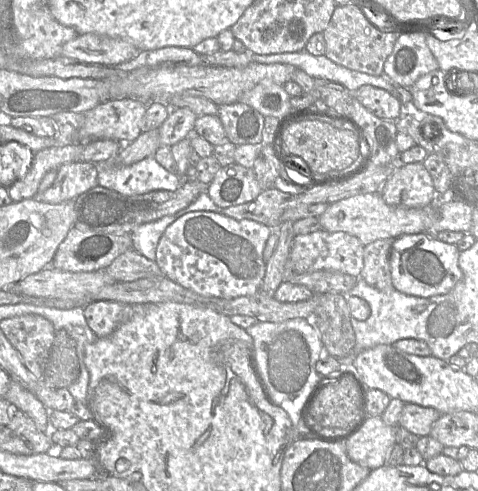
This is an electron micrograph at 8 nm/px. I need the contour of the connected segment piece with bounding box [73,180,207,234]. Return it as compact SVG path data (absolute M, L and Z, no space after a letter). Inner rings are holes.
M199 180L184 181L175 191L157 190L146 194L126 196L96 185L74 199L75 219L73 227L80 230L98 230L113 234L130 234L141 224L173 215L189 206L207 185Z

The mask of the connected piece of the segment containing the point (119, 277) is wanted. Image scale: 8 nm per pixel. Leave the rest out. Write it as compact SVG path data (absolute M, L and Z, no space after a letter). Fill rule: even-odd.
M134 249L115 258L105 271L117 282L165 276L155 261L147 259Z

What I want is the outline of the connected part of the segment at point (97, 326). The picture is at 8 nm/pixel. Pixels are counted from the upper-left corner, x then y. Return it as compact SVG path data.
M96 300L84 306L86 321L98 338L107 337L132 313L133 304Z

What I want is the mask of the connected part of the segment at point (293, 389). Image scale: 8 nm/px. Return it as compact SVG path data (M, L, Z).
M295 318L282 322L258 321L245 331L253 339L254 366L268 397L288 414L298 436L306 403L322 377L315 365L325 351L316 328L310 319Z

